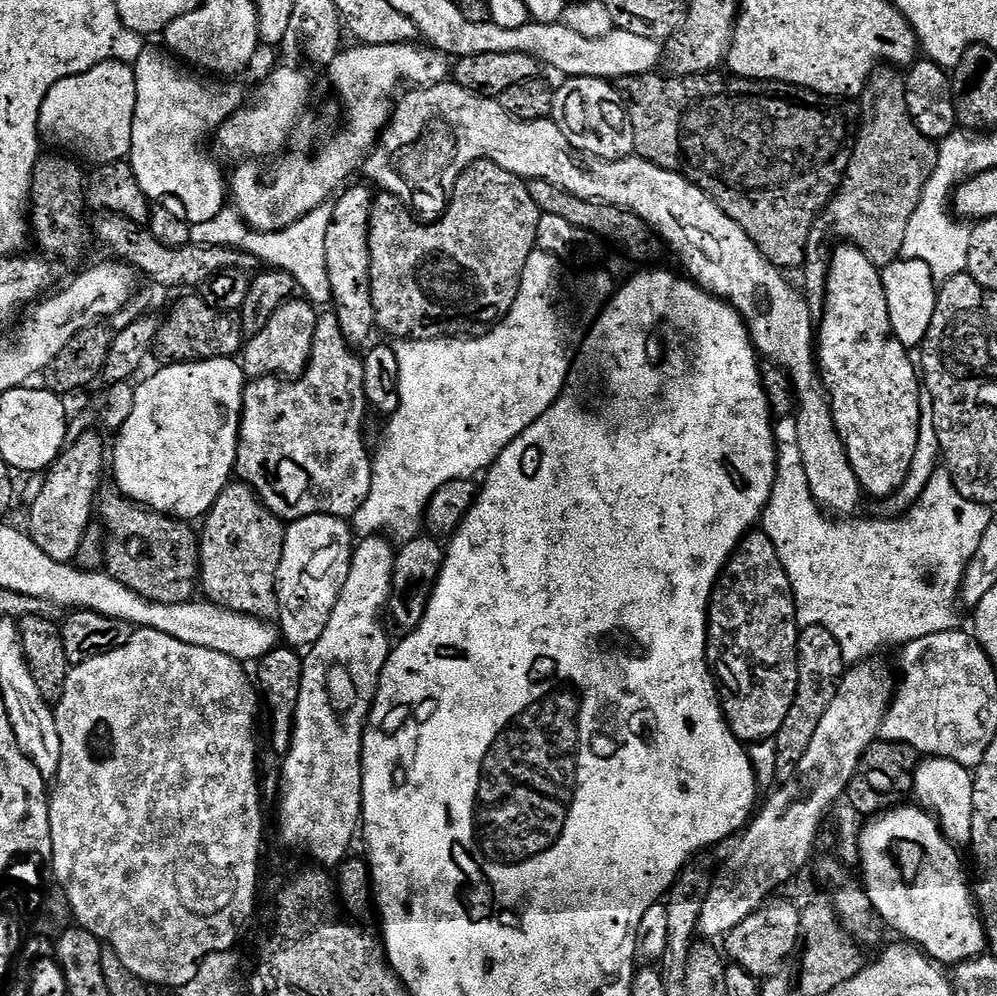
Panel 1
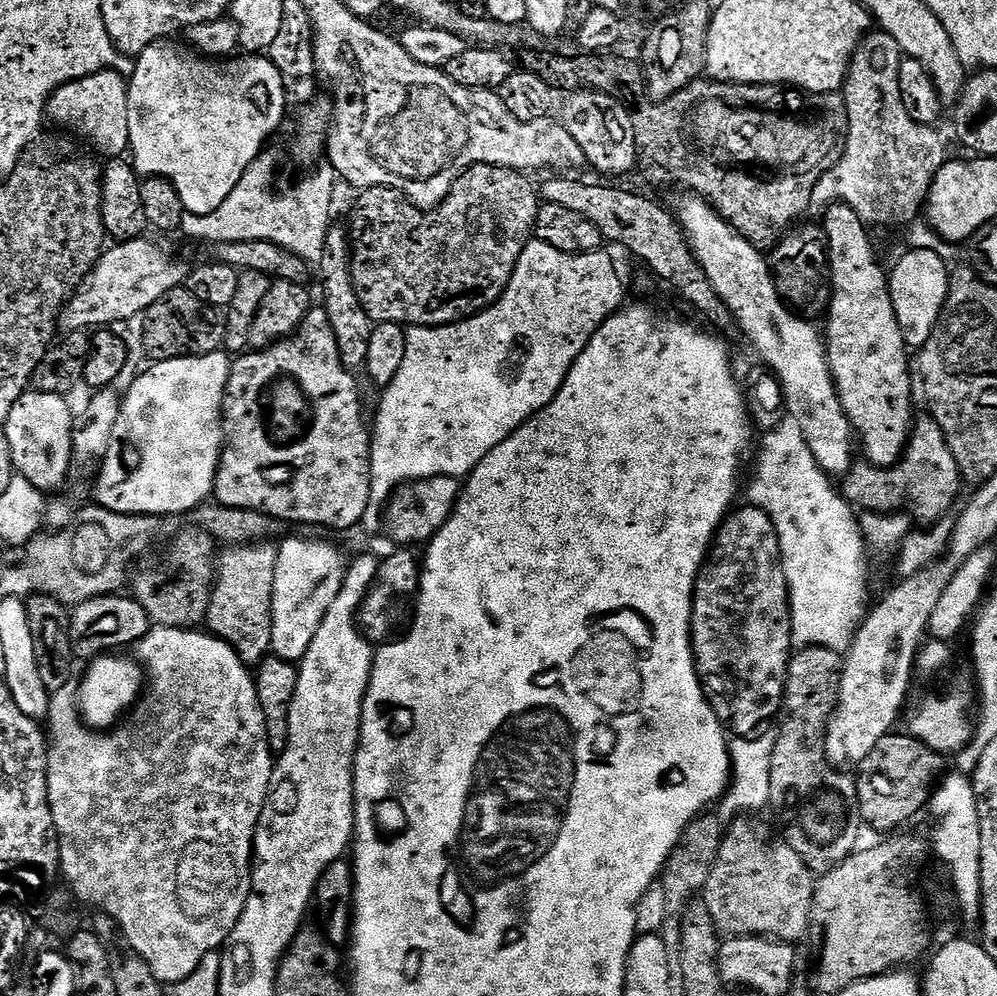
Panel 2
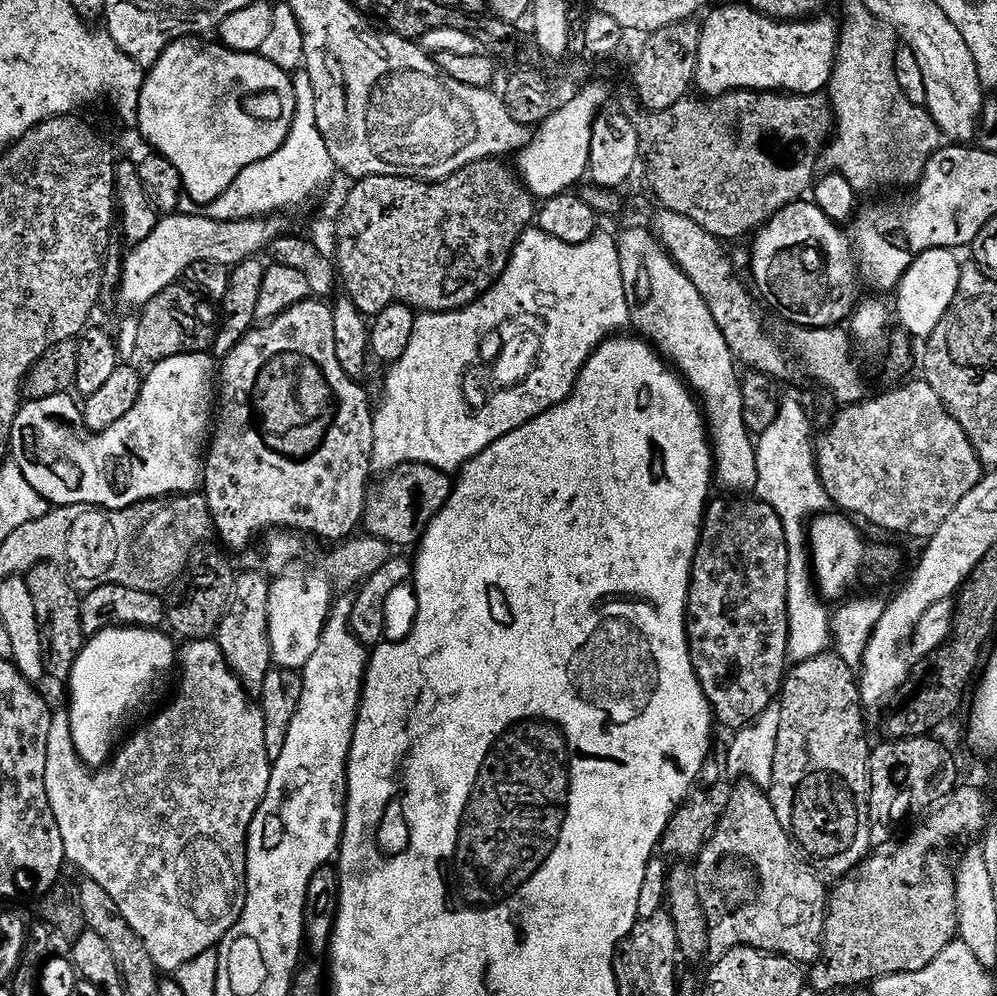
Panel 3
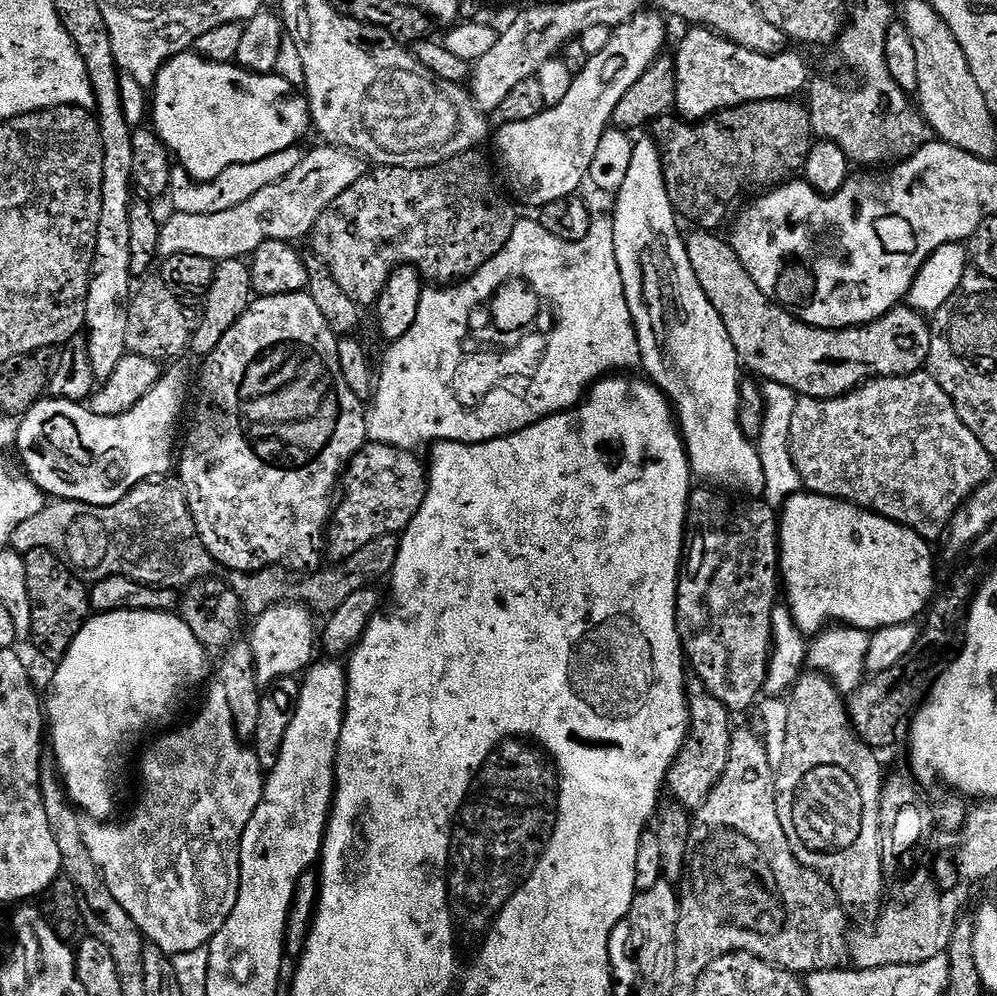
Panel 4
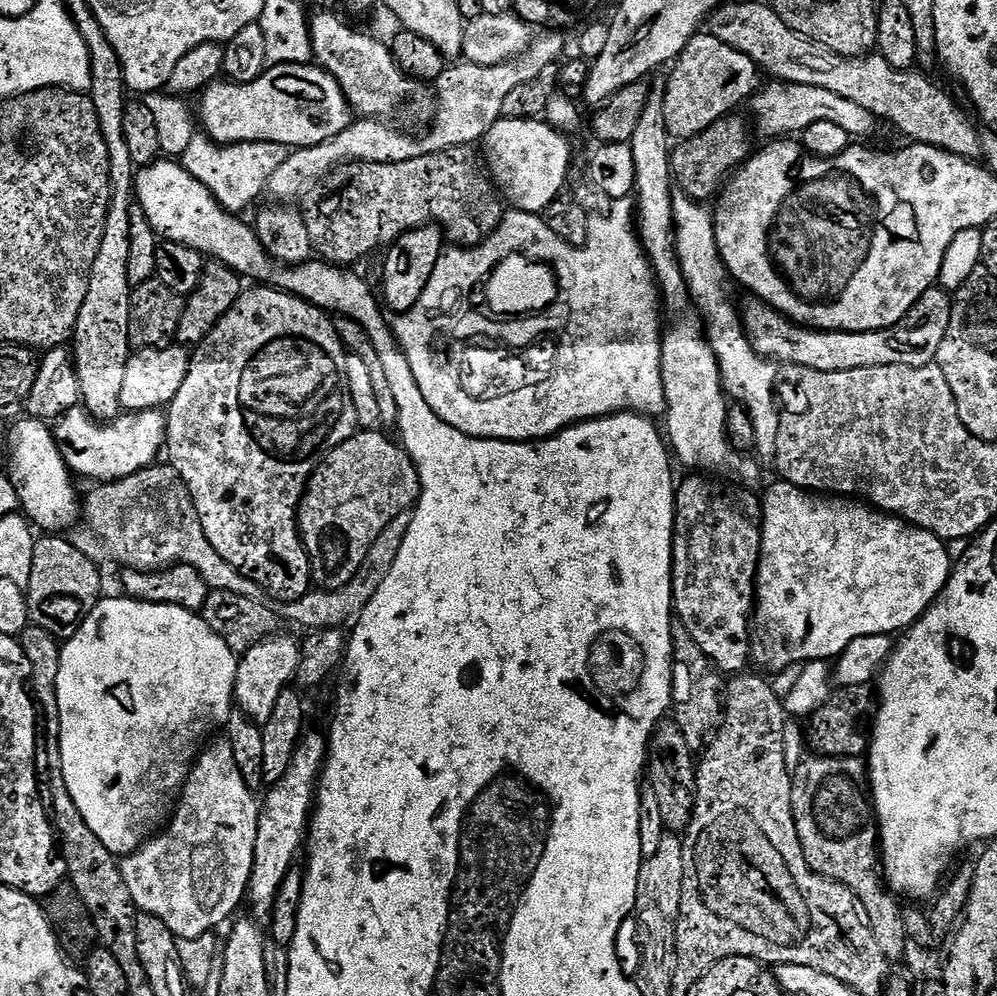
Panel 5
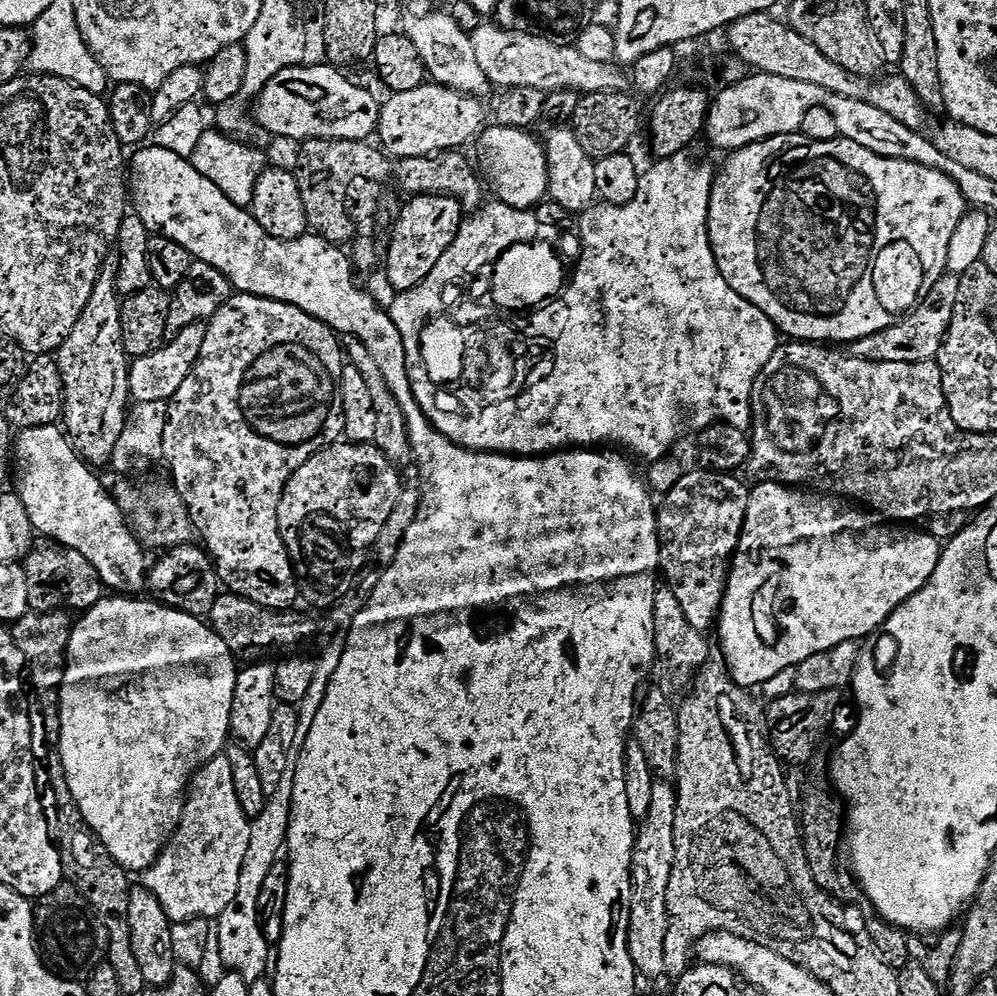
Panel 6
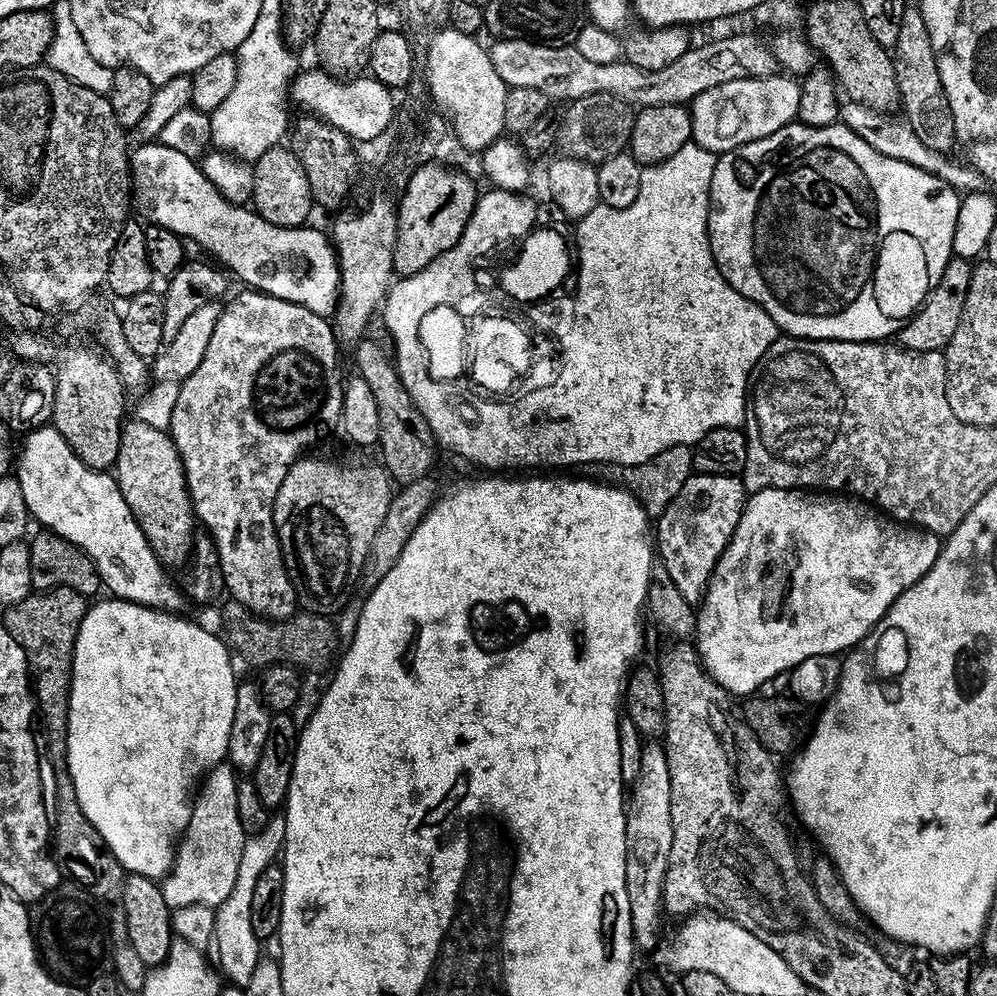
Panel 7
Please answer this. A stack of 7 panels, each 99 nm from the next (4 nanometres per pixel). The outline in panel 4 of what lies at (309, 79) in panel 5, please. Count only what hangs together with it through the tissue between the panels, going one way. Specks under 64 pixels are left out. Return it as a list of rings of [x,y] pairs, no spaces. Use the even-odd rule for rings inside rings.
[[[192,50],[179,52],[173,60],[168,60],[164,63],[164,69],[158,74],[154,91],[151,93],[153,96],[152,121],[150,121],[150,124],[156,135],[160,137],[161,142],[165,144],[171,155],[178,161],[178,164],[184,167],[195,181],[203,182],[214,180],[218,178],[224,170],[231,168],[235,164],[258,162],[259,159],[268,158],[272,154],[278,154],[279,151],[286,150],[287,148],[295,148],[301,143],[299,140],[307,134],[308,128],[310,132],[312,114],[308,106],[307,95],[300,93],[299,96],[296,92],[299,91],[297,91],[290,81],[279,74],[253,74],[235,62],[219,64],[213,60],[202,59]]]

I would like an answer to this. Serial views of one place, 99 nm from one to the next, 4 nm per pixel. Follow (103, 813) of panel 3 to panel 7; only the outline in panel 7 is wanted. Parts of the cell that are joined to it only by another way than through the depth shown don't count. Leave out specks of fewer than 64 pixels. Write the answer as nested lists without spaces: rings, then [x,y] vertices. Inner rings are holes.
[[[228,762],[219,764],[203,781],[190,826],[178,845],[176,863],[162,884],[169,908],[206,906],[216,910],[233,893],[246,841],[242,818],[238,818],[239,789],[238,773]]]

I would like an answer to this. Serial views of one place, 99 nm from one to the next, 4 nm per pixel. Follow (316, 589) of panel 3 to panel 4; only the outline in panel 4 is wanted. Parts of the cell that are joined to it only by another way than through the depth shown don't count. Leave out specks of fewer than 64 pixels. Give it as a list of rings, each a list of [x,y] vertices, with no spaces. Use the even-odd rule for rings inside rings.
[[[283,603],[276,604],[268,608],[261,616],[255,617],[252,628],[250,643],[252,652],[256,655],[254,664],[256,666],[256,677],[261,686],[271,686],[277,680],[296,678],[301,675],[313,663],[316,648],[318,652],[318,624],[314,621],[313,613],[302,603]]]

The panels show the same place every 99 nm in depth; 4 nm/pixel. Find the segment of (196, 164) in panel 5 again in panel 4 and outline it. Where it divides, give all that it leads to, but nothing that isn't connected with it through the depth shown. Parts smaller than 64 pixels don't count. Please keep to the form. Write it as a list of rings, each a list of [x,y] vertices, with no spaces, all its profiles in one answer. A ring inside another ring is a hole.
[[[299,147],[287,148],[272,154],[268,158],[259,159],[258,162],[235,164],[231,168],[224,170],[218,178],[209,181],[197,182],[184,167],[179,164],[173,165],[171,172],[171,182],[168,191],[169,198],[172,198],[173,209],[176,212],[190,214],[216,214],[224,210],[233,208],[246,202],[247,198],[252,198],[254,194],[273,185],[298,166],[301,161],[303,151]]]

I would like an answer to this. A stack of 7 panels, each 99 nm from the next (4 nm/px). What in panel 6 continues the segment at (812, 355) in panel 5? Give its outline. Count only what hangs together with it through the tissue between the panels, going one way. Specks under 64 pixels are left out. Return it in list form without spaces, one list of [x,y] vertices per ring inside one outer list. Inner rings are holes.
[[[945,274],[932,288],[923,293],[922,299],[907,316],[896,321],[891,328],[882,330],[878,334],[870,334],[866,338],[855,341],[851,345],[851,355],[859,360],[873,360],[874,362],[926,362],[936,360],[940,354],[945,338],[950,330],[950,322],[954,318],[954,310],[958,306],[958,290],[960,276]]]

